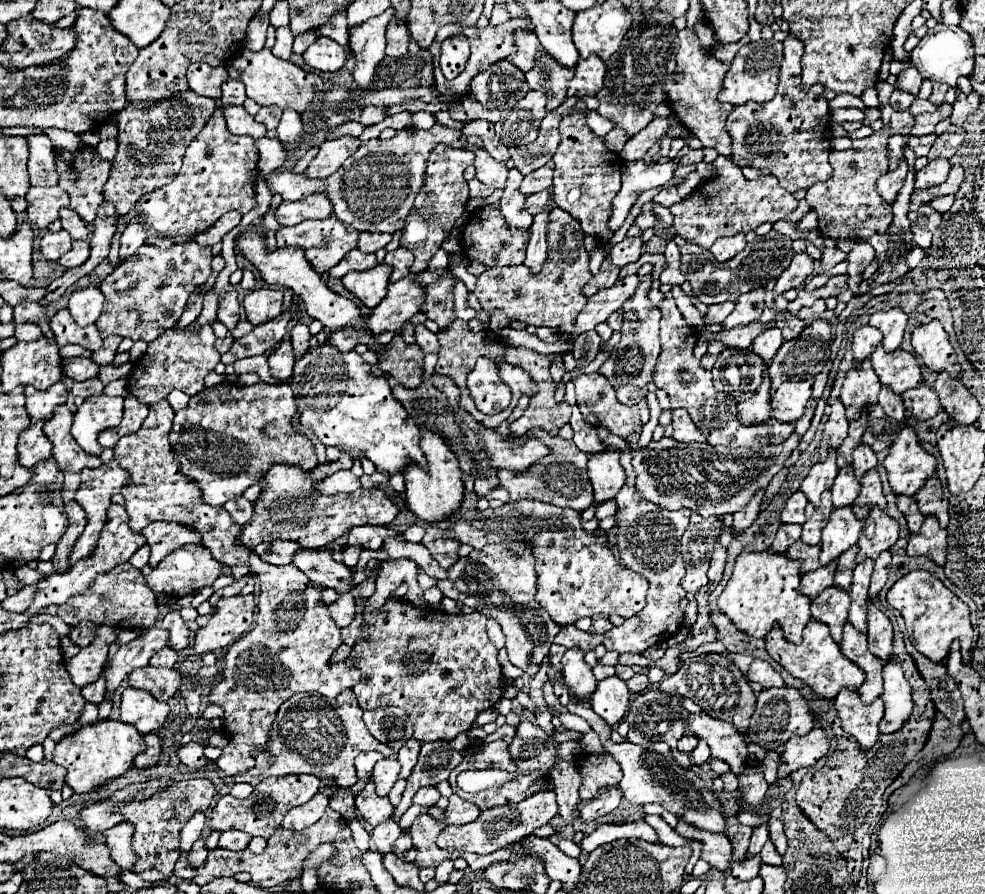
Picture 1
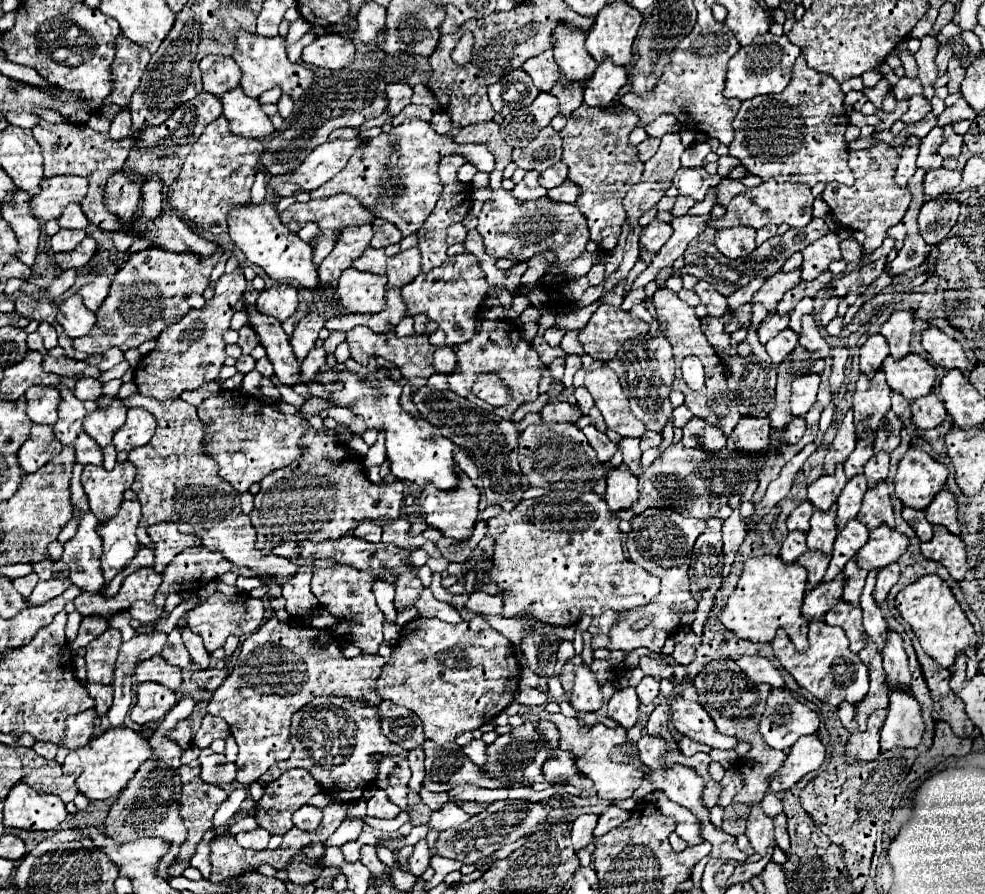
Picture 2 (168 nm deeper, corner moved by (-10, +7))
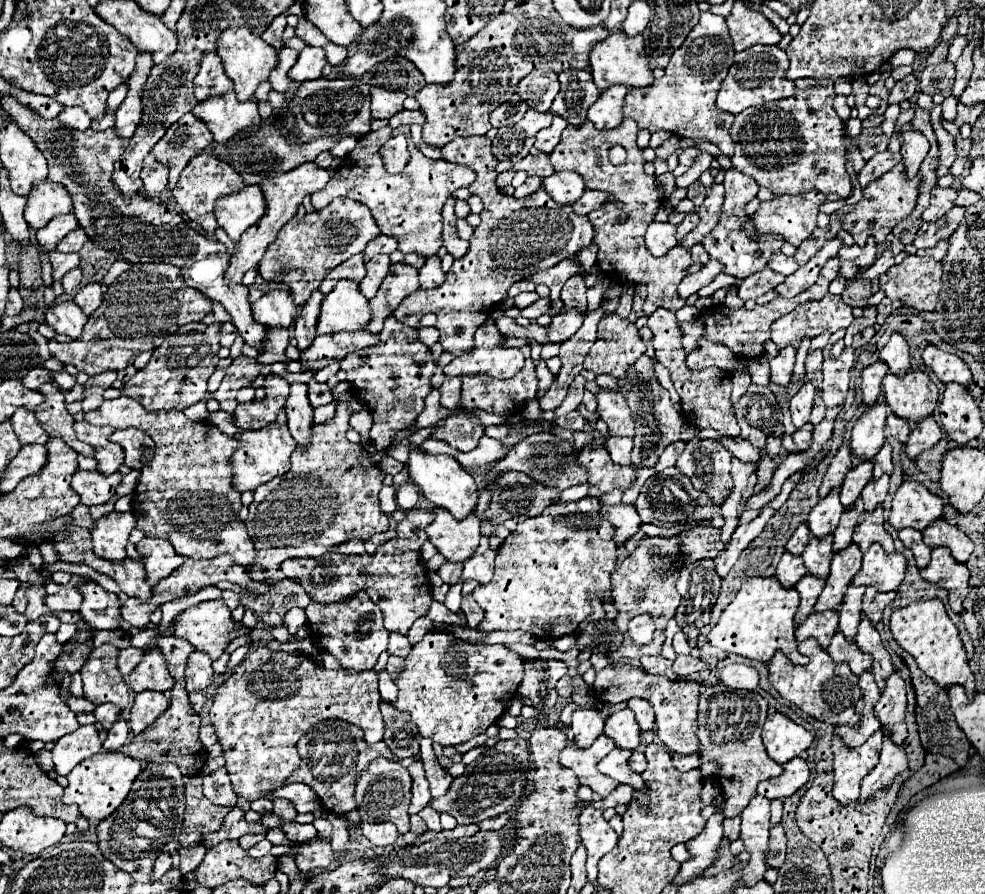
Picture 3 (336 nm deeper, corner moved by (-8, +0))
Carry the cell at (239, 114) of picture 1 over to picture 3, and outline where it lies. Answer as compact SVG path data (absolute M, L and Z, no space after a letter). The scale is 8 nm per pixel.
M234 91L200 101L192 113L206 123L216 143L226 143L242 129L256 127L262 121L258 115L258 105L252 99L244 103L238 101Z

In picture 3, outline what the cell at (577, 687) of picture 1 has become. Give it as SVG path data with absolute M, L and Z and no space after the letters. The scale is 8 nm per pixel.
M578 709L572 715L572 731L576 747L590 747L602 735L604 719L596 709Z

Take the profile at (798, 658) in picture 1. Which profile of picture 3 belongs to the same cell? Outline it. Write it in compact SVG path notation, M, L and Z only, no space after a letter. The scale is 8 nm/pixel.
M806 639L798 645L798 651L810 659L808 665L804 667L794 667L784 655L774 655L768 671L770 671L770 683L772 687L780 693L780 697L788 699L794 703L798 709L802 709L806 715L830 723L834 727L838 725L850 725L856 727L860 717L856 715L856 703L860 699L860 687L858 687L858 677L846 667L846 663L836 665L830 655L818 645L814 639Z

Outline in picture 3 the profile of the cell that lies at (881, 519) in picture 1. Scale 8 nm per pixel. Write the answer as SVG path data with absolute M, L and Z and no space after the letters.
M874 543L862 559L862 571L854 577L854 585L876 587L878 591L896 591L906 575L906 559L900 553L886 555L884 549Z

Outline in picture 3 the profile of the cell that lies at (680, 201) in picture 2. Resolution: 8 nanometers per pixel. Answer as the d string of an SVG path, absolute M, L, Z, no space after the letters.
M694 213L694 215L686 215L686 219L678 225L678 233L676 233L676 239L678 241L682 241L694 227L698 225L698 215Z

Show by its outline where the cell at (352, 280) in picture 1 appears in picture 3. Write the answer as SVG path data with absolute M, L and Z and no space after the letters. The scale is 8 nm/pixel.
M342 279L332 293L322 299L316 325L318 335L338 331L360 331L370 321L370 303L362 297L358 283Z

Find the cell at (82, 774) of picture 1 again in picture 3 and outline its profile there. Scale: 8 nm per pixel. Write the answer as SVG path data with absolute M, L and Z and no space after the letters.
M98 753L82 763L78 763L68 775L68 787L64 789L62 803L76 803L80 807L82 817L92 821L102 821L110 817L130 793L134 779L142 773L142 761L132 759L124 753Z

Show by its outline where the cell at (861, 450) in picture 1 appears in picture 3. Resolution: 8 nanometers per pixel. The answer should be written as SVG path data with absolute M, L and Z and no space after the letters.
M882 475L880 479L872 479L866 485L866 489L862 491L862 501L864 501L866 511L874 511L878 505L884 503L884 499L888 495L888 481L890 481L890 477Z

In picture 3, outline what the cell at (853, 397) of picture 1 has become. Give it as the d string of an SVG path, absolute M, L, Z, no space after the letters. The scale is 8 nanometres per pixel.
M880 399L870 407L854 425L850 449L852 449L852 465L860 465L864 461L872 461L874 455L886 441L886 409L888 405Z

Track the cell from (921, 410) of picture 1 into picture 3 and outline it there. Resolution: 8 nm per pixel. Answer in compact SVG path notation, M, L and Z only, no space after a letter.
M926 417L926 419L922 419L920 423L914 425L904 451L912 461L916 461L922 451L934 447L940 439L942 439L942 429L934 421L934 417Z

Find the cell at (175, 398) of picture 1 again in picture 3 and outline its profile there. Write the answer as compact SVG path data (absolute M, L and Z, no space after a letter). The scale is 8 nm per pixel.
M206 399L190 405L188 409L184 409L184 413L192 419L192 421L206 421L208 419L208 411L206 411Z

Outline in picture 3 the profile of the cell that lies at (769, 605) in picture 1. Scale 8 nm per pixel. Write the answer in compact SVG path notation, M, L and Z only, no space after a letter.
M748 577L742 581L734 601L722 611L718 625L708 633L708 643L728 653L768 663L776 651L782 651L794 665L806 665L808 659L798 653L794 637L794 613L800 595L796 589L784 589L774 577Z

